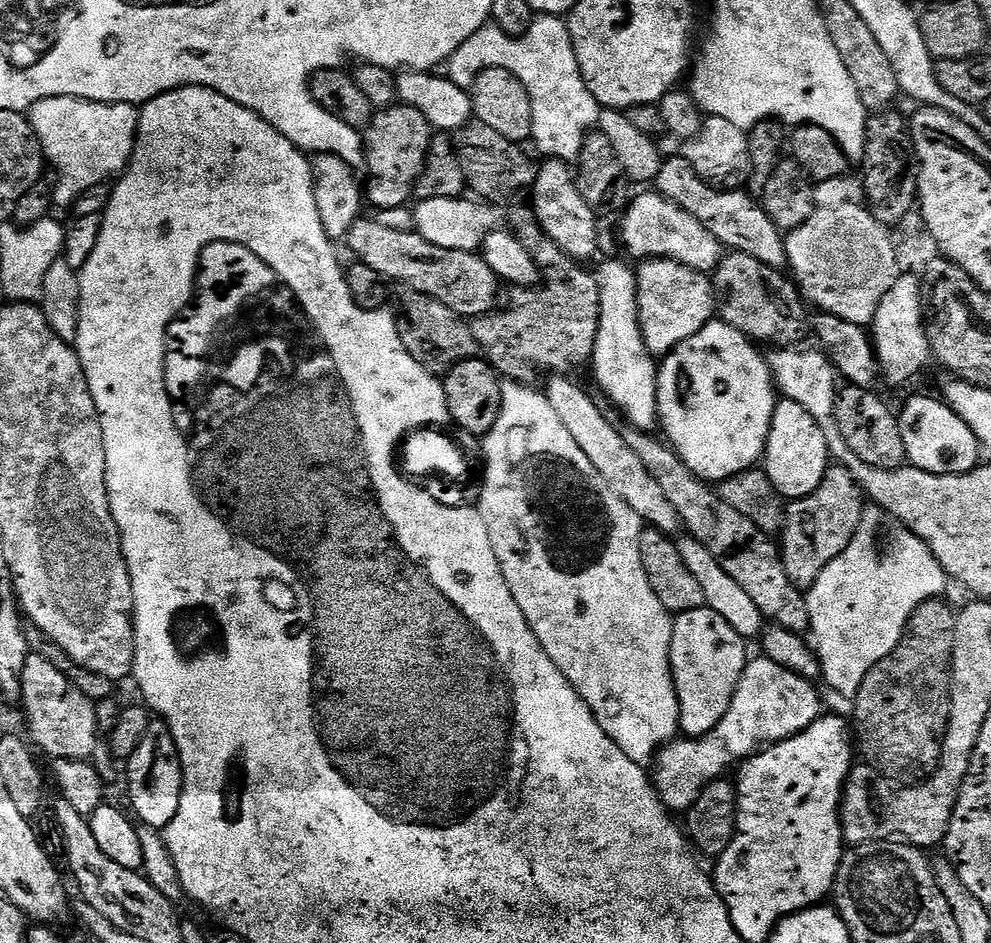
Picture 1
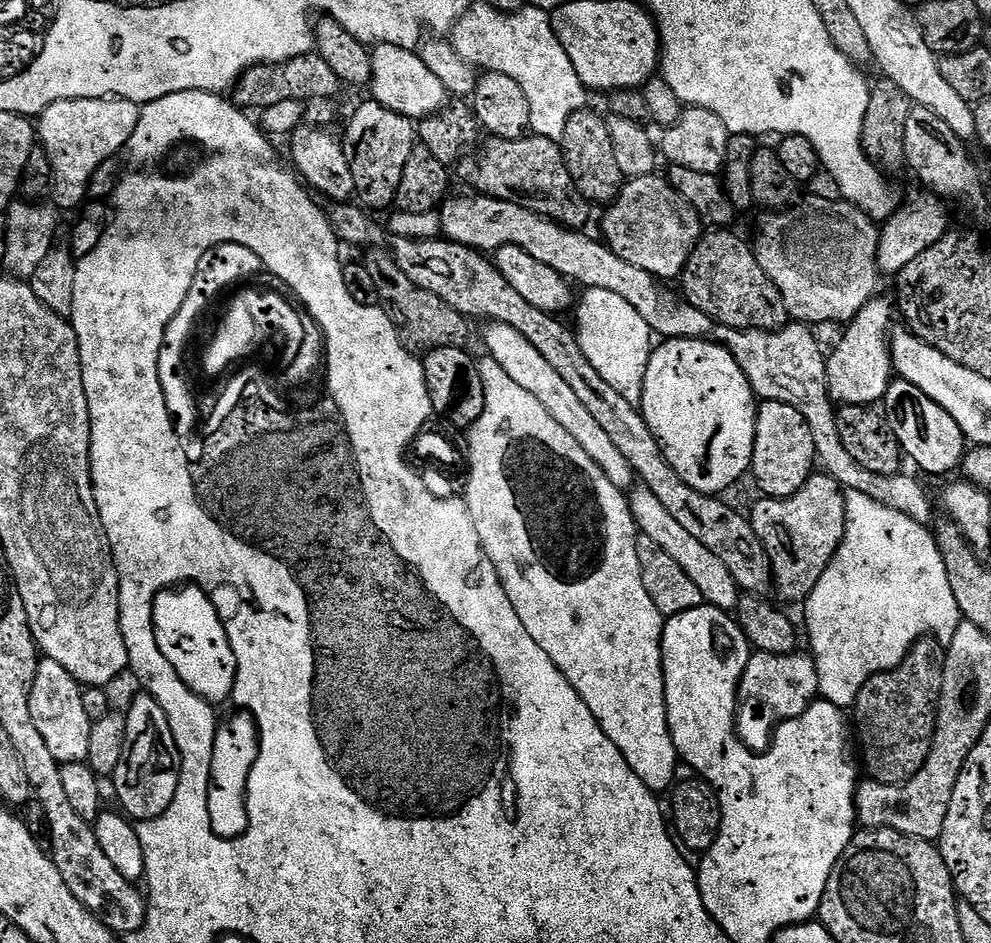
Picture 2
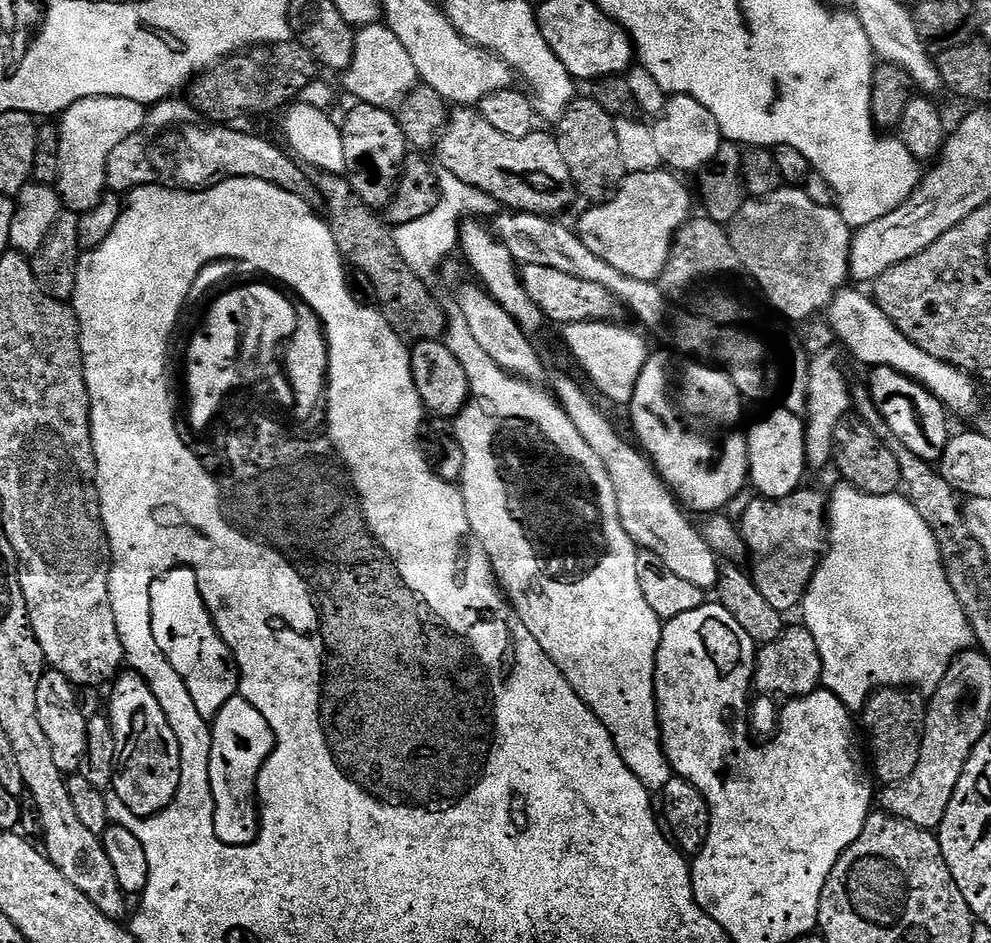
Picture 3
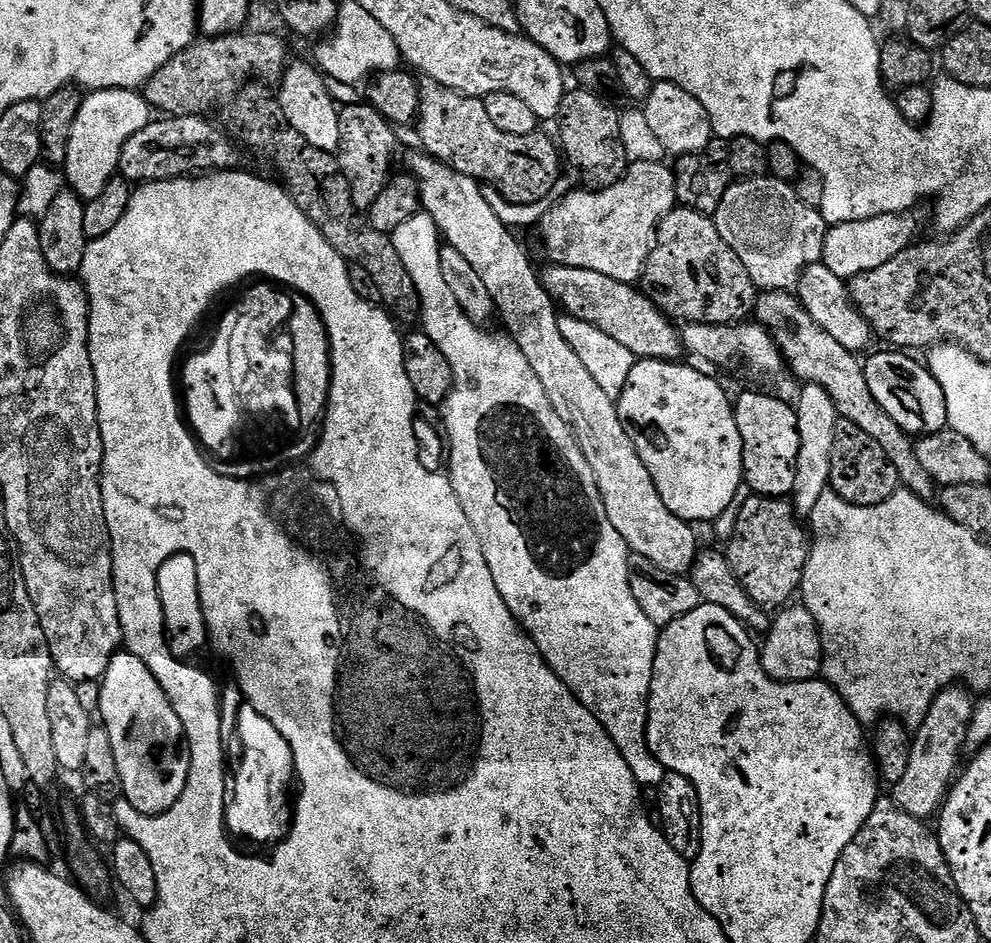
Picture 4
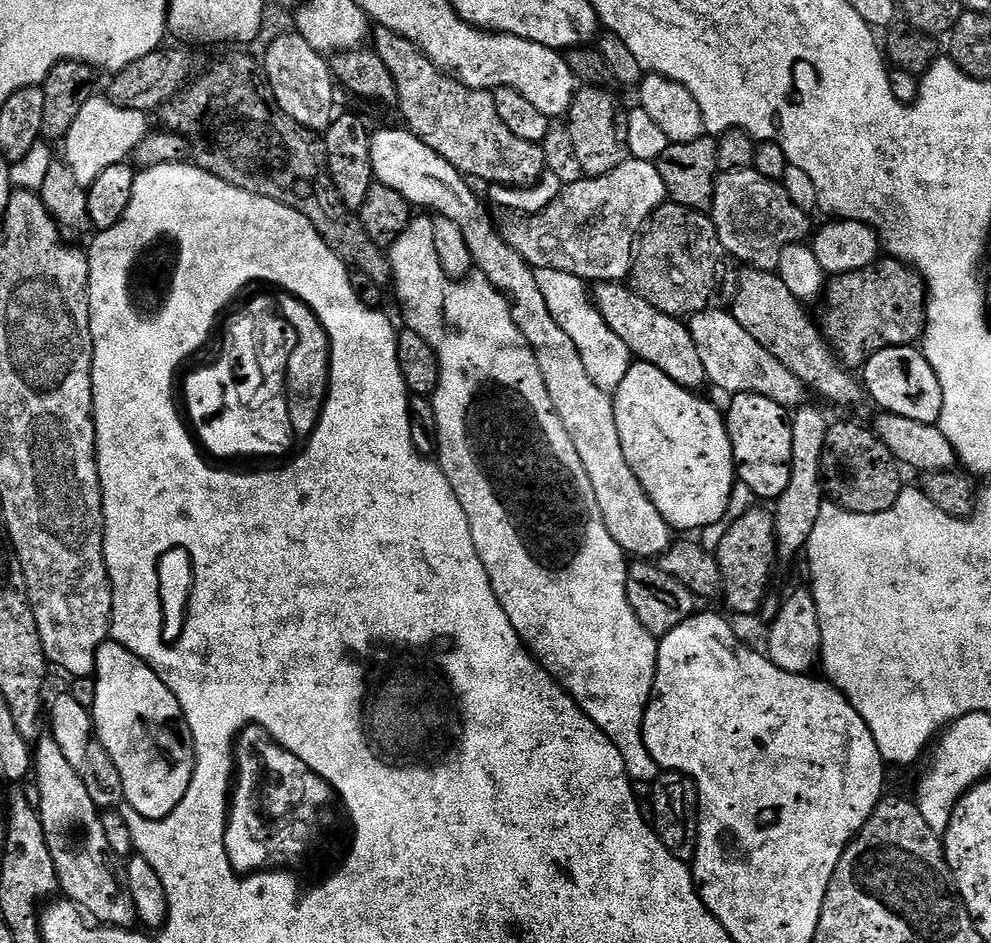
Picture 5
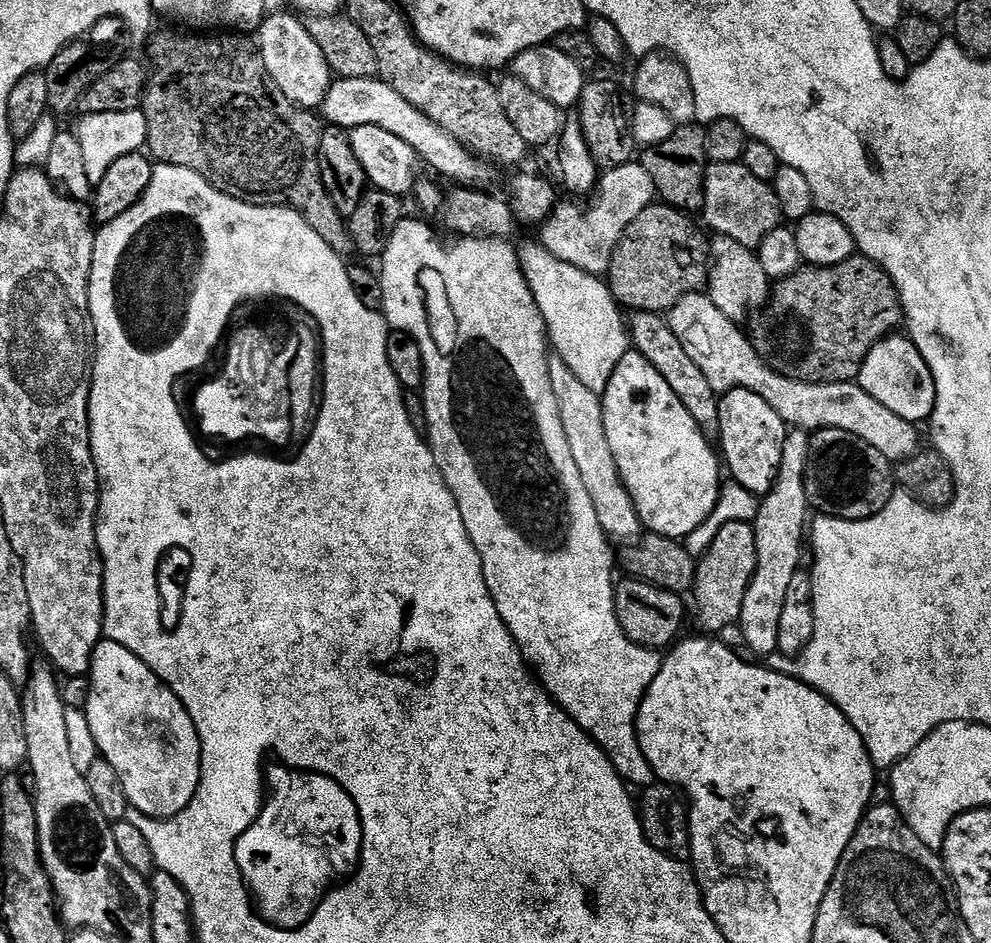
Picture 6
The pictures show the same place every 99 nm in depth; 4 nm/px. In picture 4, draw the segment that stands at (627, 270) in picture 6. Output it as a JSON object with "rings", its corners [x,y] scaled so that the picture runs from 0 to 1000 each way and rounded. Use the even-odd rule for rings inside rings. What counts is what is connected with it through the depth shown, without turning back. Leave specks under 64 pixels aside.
{"rings":[[[683,218],[670,232],[662,247],[662,257],[650,283],[648,309],[671,335],[682,341],[695,344],[750,344],[762,332],[765,306],[757,295],[749,274],[729,257],[721,232],[717,228],[701,225],[699,221]]]}

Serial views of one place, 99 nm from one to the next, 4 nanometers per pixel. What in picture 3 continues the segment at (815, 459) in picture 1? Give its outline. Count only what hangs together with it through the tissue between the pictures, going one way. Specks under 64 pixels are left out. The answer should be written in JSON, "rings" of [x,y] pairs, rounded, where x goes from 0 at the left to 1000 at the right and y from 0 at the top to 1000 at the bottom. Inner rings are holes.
{"rings":[[[786,431],[778,434],[780,437],[772,439],[768,445],[763,445],[759,450],[759,455],[754,455],[753,466],[755,469],[755,507],[758,516],[763,516],[768,527],[772,530],[784,530],[793,528],[797,523],[812,512],[811,501],[815,496],[815,486],[813,484],[813,469],[811,468],[812,446],[808,442],[802,441],[797,435]]]}

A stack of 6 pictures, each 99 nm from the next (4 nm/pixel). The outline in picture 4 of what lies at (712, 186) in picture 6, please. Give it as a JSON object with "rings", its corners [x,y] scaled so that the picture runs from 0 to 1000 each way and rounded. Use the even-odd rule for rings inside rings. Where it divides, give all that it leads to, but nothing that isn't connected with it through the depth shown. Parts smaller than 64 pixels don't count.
{"rings":[[[776,185],[747,189],[736,194],[733,206],[729,206],[729,214],[720,232],[725,248],[729,248],[729,257],[733,257],[733,261],[737,261],[737,265],[741,265],[745,274],[749,274],[749,282],[753,282],[764,306],[771,310],[799,310],[806,306],[811,287],[819,280],[830,277],[837,234],[831,232],[826,221],[813,218],[813,214],[805,210],[802,198],[794,191],[785,191]]]}

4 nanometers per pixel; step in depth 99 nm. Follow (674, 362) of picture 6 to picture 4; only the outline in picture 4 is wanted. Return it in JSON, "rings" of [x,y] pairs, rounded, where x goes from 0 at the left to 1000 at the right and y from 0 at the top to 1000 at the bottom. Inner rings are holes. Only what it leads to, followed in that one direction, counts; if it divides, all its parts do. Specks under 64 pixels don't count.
{"rings":[[[554,279],[552,283],[545,288],[545,302],[551,312],[555,312],[557,321],[566,332],[595,341],[595,346],[607,350],[607,354],[616,354],[620,363],[632,367],[632,371],[645,381],[682,384],[689,379],[686,376],[691,376],[687,349],[645,304],[620,299],[620,295],[603,291],[603,286],[583,286],[579,282],[559,279]]]}

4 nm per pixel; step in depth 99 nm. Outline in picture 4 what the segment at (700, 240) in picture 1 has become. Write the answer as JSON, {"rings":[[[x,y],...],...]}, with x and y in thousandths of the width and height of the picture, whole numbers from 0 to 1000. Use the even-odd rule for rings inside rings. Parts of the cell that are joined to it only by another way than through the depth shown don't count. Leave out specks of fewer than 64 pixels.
{"rings":[[[648,172],[635,173],[630,188],[620,197],[604,201],[588,201],[569,208],[561,217],[554,220],[546,231],[543,245],[549,253],[549,267],[556,279],[567,282],[579,282],[583,286],[603,286],[620,299],[632,299],[641,302],[649,294],[650,283],[662,257],[662,247],[667,235],[683,220],[682,188],[673,173]]]}

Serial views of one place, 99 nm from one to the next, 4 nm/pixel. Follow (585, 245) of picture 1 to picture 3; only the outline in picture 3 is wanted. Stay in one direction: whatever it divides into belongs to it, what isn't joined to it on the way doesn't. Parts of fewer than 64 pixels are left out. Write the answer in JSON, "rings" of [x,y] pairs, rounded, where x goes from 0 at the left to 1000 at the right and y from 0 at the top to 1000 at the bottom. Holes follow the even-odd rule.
{"rings":[[[460,112],[455,116],[452,129],[440,150],[439,173],[445,179],[448,177],[451,186],[488,201],[510,222],[556,230],[565,227],[561,225],[576,214],[579,200],[560,143],[553,141],[552,144],[545,139],[538,138],[531,146],[511,146],[511,142],[498,138],[479,113]]]}

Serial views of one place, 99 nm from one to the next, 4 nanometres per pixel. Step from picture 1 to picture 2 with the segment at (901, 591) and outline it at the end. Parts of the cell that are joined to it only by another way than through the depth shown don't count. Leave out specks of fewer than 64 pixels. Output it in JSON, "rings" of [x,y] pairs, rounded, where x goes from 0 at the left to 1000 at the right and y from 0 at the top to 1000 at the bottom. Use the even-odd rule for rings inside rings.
{"rings":[[[856,522],[852,528],[852,536],[854,537],[852,573],[848,576],[848,582],[844,584],[843,592],[838,595],[835,604],[829,609],[829,613],[825,613],[825,621],[821,621],[821,626],[816,630],[815,635],[810,637],[809,645],[811,645],[811,657],[815,661],[815,679],[819,682],[817,695],[823,701],[823,709],[825,710],[826,737],[838,743],[842,749],[856,753],[863,748],[864,737],[879,717],[884,717],[887,713],[898,713],[901,708],[905,708],[927,679],[943,677],[953,685],[960,681],[963,677],[963,668],[967,668],[971,654],[967,647],[967,638],[963,638],[959,617],[951,610],[949,584],[945,578],[945,569],[933,557],[898,537],[890,537],[890,532],[882,532],[882,528],[874,528],[874,524]]]}

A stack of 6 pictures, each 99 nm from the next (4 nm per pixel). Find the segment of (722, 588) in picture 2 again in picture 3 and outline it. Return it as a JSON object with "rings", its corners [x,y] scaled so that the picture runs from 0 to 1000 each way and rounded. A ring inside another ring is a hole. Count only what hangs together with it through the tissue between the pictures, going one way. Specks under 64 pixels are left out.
{"rings":[[[561,399],[557,403],[557,411],[562,428],[571,435],[583,460],[587,460],[595,477],[607,486],[607,494],[612,494],[612,503],[616,503],[616,511],[620,511],[624,549],[628,549],[628,558],[642,576],[643,582],[668,592],[668,600],[672,600],[676,609],[684,609],[684,613],[689,613],[691,617],[711,626],[721,625],[728,603],[725,591],[706,567],[705,559],[694,552],[695,544],[684,533],[677,517],[663,504],[657,489],[641,470],[633,471],[626,463],[625,456],[614,446],[613,439],[593,421],[594,413],[589,413],[579,400]]]}

